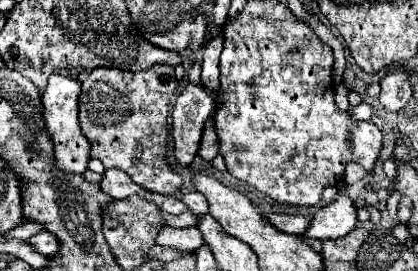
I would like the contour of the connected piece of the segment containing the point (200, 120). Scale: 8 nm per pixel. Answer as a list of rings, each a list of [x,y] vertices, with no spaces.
[[[188,84],[180,90],[172,108],[172,138],[174,158],[180,166],[190,166],[198,146],[204,122],[214,110],[216,92],[206,90],[202,84]]]

